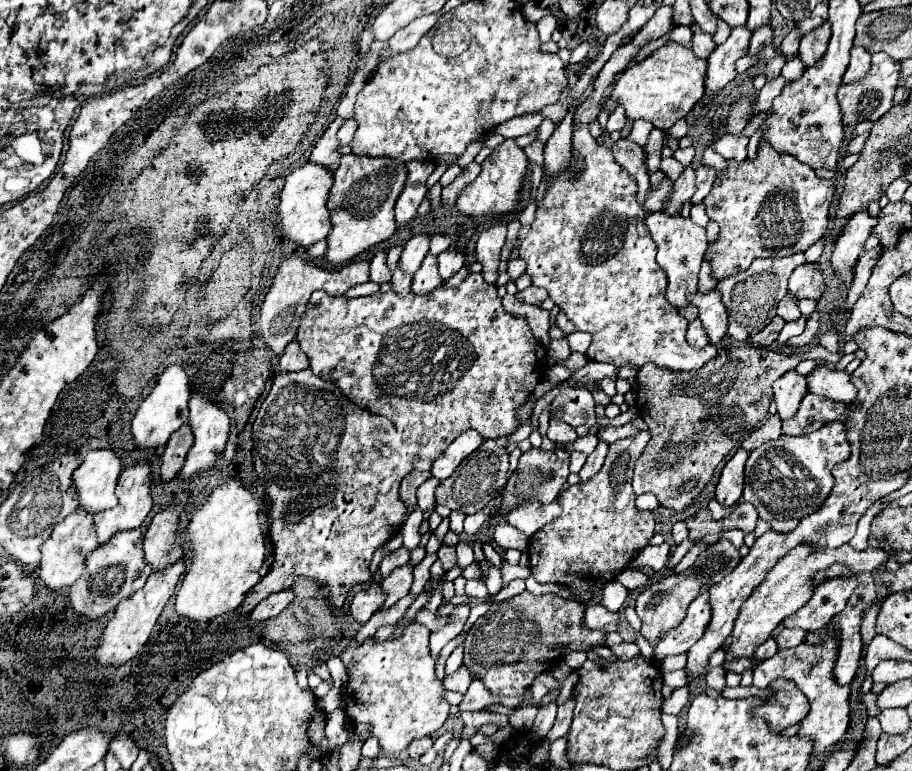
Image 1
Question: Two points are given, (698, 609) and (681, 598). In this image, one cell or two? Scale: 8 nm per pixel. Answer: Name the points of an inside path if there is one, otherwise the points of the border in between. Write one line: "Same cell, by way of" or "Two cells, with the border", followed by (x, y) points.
Two cells, with the border (665, 635), (668, 631), (674, 630), (678, 625), (681, 625), (681, 622), (686, 618), (689, 604), (699, 596), (702, 589), (709, 582), (713, 584)

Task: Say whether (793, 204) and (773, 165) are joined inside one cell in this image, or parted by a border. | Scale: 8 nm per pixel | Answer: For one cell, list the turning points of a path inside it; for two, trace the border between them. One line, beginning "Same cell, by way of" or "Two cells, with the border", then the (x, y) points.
Same cell, by way of (788, 186)

